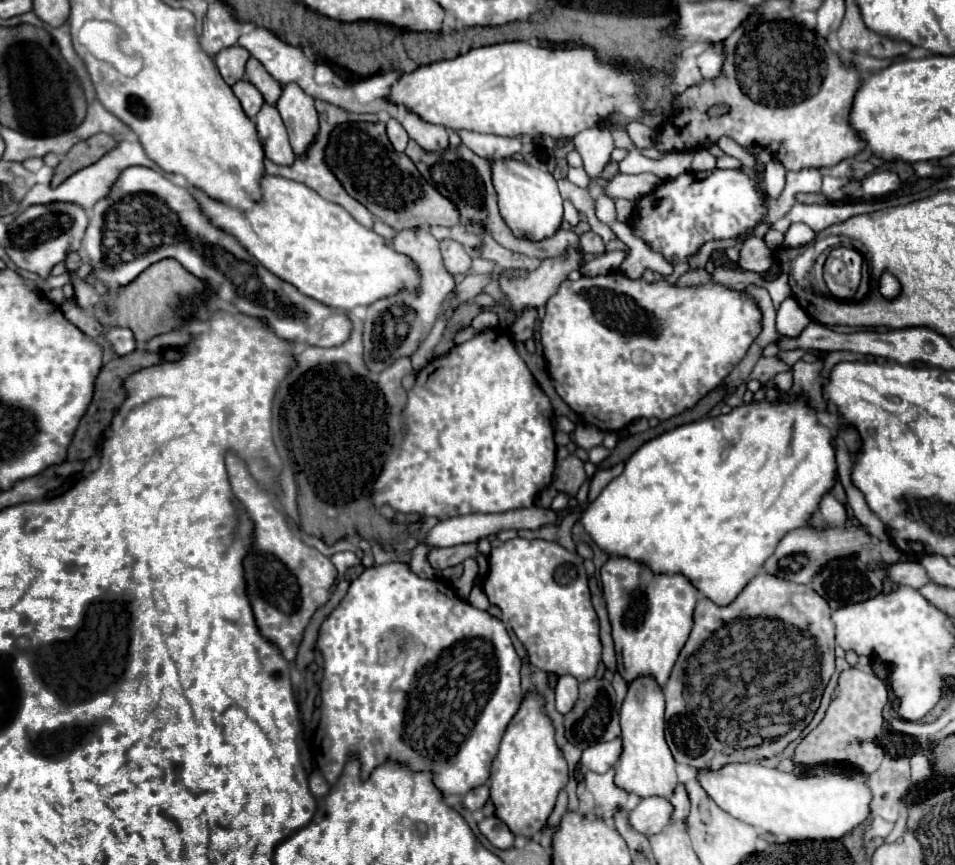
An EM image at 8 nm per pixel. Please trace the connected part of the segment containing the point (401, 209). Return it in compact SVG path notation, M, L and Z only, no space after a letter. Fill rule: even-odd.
M350 122L338 126L332 132L330 144L326 148L326 162L330 170L340 178L346 192L394 230L456 226L464 222L456 206L452 206L448 198L444 198L434 186L424 180L414 162L392 148L386 136L386 126L382 122Z

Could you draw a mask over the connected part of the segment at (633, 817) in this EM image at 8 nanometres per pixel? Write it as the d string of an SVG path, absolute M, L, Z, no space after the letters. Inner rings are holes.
M652 796L640 800L640 804L634 810L630 810L628 824L636 832L652 836L670 824L670 814L672 814L672 804L666 798Z

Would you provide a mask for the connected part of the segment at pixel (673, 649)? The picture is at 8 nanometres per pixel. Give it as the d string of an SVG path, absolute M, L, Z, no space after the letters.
M610 558L602 566L600 576L616 650L617 671L626 684L648 674L656 678L656 684L662 688L692 630L692 612L700 598L696 588L680 574L656 576L646 566L626 558Z

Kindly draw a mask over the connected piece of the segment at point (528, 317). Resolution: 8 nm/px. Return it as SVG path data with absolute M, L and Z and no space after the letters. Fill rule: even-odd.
M528 308L522 312L522 316L514 322L514 326L510 328L510 336L518 342L526 342L532 338L534 332L534 322L536 322L536 310Z

